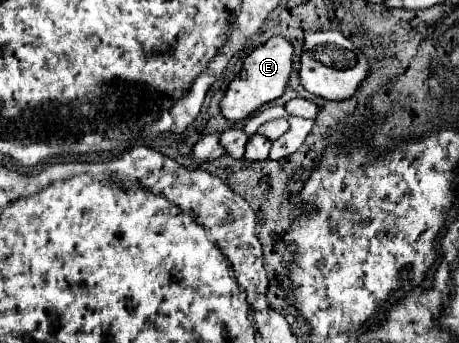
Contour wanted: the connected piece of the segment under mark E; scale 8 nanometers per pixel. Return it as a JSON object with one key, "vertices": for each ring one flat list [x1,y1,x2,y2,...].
{"vertices":[[272,36,266,44,258,46,242,64,242,70,240,70,240,76,236,76,222,102,220,102,220,110,222,110,222,116,230,122,238,122,238,120,244,120,248,118,254,110,258,110,262,104,282,96,286,84,288,84,288,78,290,78,290,72,292,72,292,44,282,38,282,36]]}

